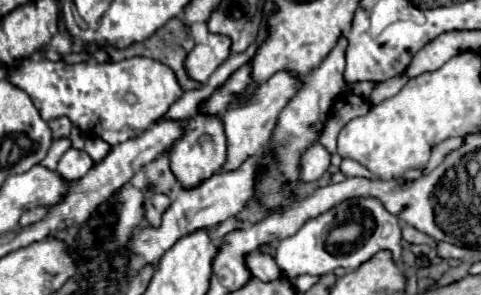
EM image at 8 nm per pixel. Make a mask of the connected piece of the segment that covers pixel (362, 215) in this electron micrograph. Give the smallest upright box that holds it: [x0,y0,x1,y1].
[276,198,402,278]

